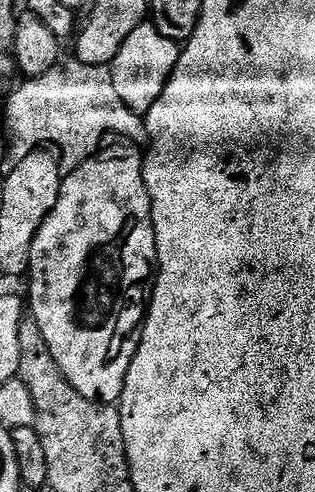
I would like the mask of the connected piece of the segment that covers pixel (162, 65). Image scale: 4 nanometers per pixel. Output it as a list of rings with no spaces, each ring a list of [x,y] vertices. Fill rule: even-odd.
[[[147,20],[141,22],[124,40],[120,52],[116,52],[114,61],[110,63],[108,69],[112,76],[112,84],[116,84],[116,92],[132,112],[145,116],[150,111],[152,104],[160,100],[168,80],[178,63],[180,53],[179,43],[168,40],[168,36],[160,36],[160,32],[155,28],[153,22]]]

